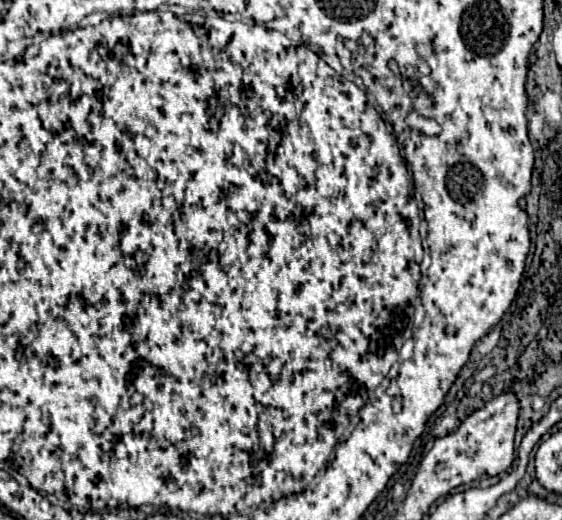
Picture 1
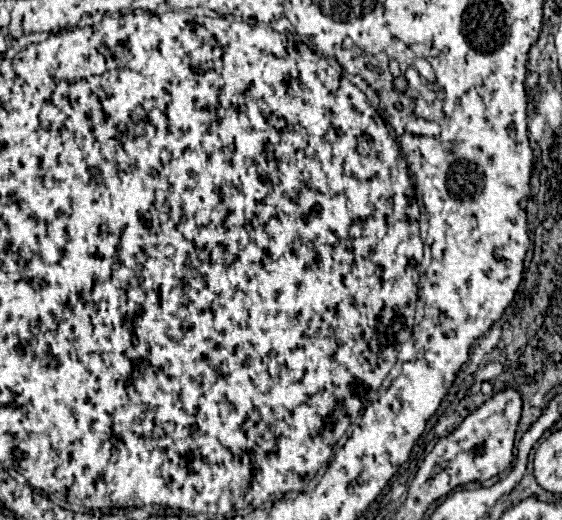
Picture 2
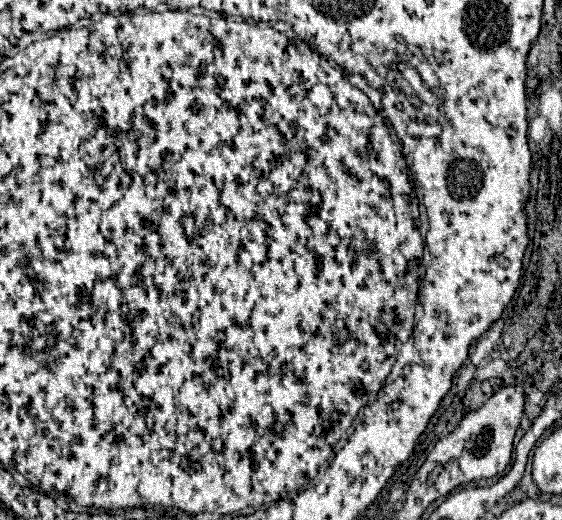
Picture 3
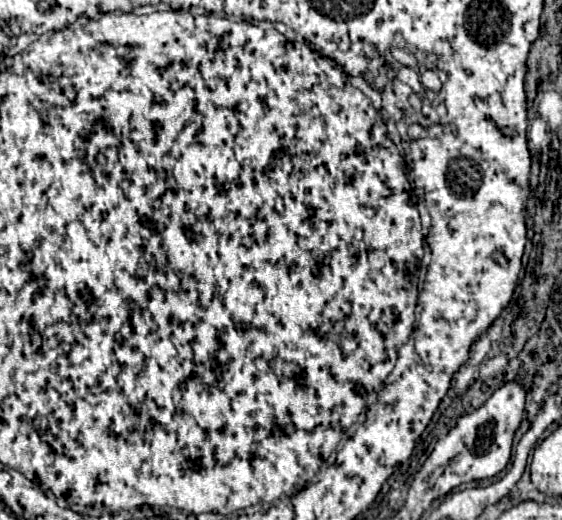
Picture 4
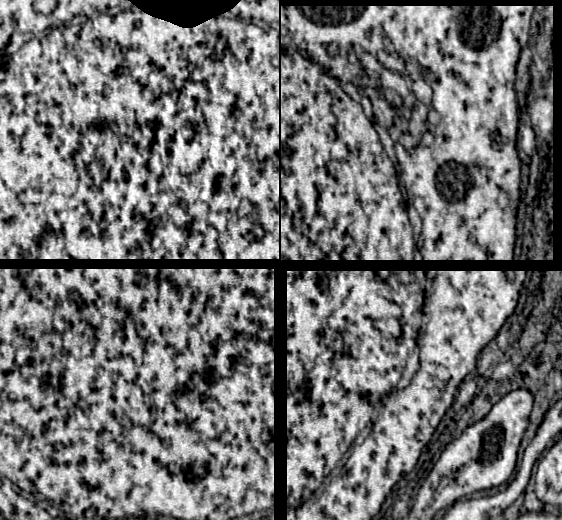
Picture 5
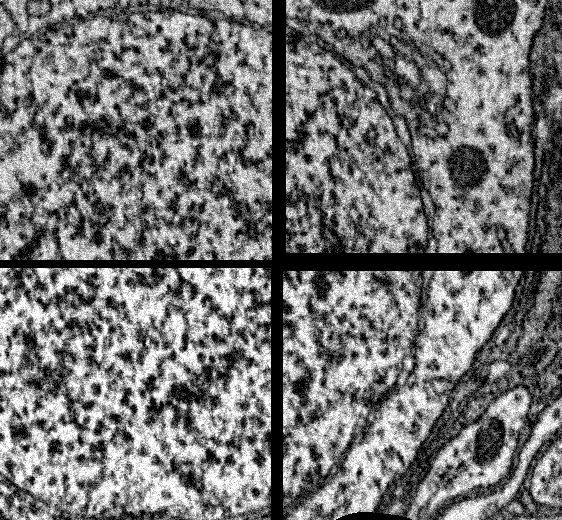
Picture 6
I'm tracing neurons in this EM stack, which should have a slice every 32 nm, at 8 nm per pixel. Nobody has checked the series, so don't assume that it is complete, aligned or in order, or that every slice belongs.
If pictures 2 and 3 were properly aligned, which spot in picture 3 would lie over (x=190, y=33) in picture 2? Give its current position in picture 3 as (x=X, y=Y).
(x=190, y=33)

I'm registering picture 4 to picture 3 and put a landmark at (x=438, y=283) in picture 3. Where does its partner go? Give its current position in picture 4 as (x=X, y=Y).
(x=438, y=283)

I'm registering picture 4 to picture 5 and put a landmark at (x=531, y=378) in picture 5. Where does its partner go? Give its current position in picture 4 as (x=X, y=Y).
(x=526, y=368)

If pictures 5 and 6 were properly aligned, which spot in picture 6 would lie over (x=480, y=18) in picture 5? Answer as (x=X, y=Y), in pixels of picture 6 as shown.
(x=494, y=4)

